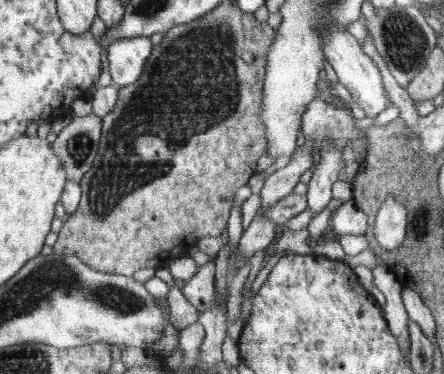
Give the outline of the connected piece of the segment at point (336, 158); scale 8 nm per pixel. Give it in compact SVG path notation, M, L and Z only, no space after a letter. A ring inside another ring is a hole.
M334 141L330 142L330 147L326 147L320 153L320 161L313 172L313 176L308 183L307 197L308 209L318 215L322 213L330 201L332 201L332 193L334 193L334 183L341 179L342 171L342 151L338 145L334 145Z

